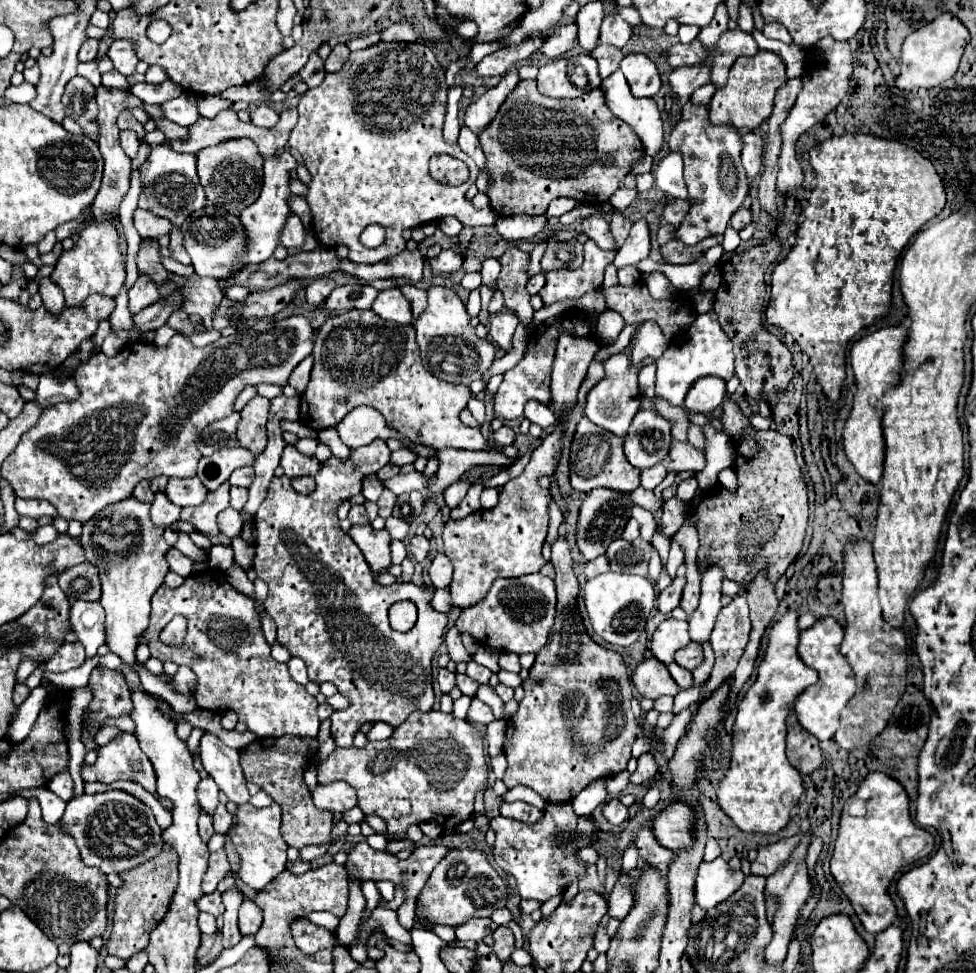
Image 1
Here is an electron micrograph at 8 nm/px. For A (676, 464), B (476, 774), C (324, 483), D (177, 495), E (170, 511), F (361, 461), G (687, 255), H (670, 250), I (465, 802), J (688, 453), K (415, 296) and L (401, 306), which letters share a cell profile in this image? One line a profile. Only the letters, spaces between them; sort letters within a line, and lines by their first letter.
A J
B I
C F
D
E
G H
K
L

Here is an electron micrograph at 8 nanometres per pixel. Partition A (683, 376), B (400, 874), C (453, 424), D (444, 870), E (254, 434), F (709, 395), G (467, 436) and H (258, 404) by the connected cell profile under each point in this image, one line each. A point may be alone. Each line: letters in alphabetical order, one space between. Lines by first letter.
A
B
C G
D
E H
F

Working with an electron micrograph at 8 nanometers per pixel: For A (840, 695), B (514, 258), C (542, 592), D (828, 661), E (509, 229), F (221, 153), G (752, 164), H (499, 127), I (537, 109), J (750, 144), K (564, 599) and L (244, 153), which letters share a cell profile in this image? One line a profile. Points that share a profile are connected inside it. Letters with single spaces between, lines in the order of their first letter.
A D
B
C
E
F L
G J
H I
K

